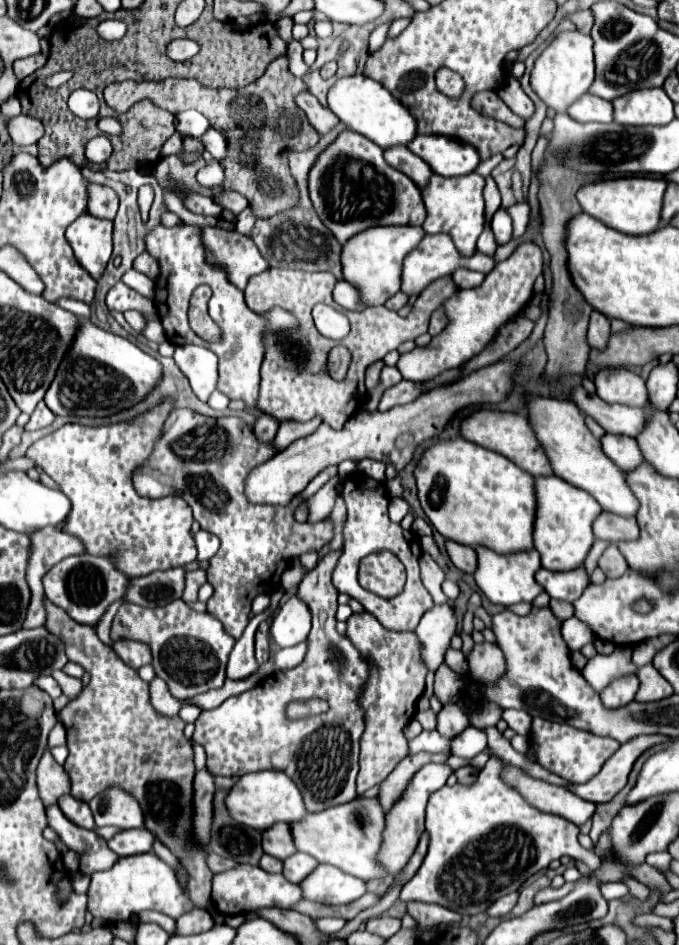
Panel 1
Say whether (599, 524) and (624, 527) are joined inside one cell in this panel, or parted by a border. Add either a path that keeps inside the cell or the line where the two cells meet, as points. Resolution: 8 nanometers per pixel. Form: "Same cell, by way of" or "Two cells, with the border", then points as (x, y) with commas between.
Same cell, by way of (611, 528)

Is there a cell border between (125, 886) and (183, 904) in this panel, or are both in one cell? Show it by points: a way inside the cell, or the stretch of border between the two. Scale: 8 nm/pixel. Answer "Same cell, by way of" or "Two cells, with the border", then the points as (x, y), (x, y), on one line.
Same cell, by way of (124, 881), (152, 880), (170, 896)

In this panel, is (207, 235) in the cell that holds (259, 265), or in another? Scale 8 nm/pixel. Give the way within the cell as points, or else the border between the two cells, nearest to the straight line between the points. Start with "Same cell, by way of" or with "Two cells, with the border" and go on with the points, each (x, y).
Same cell, by way of (258, 268), (236, 259)

